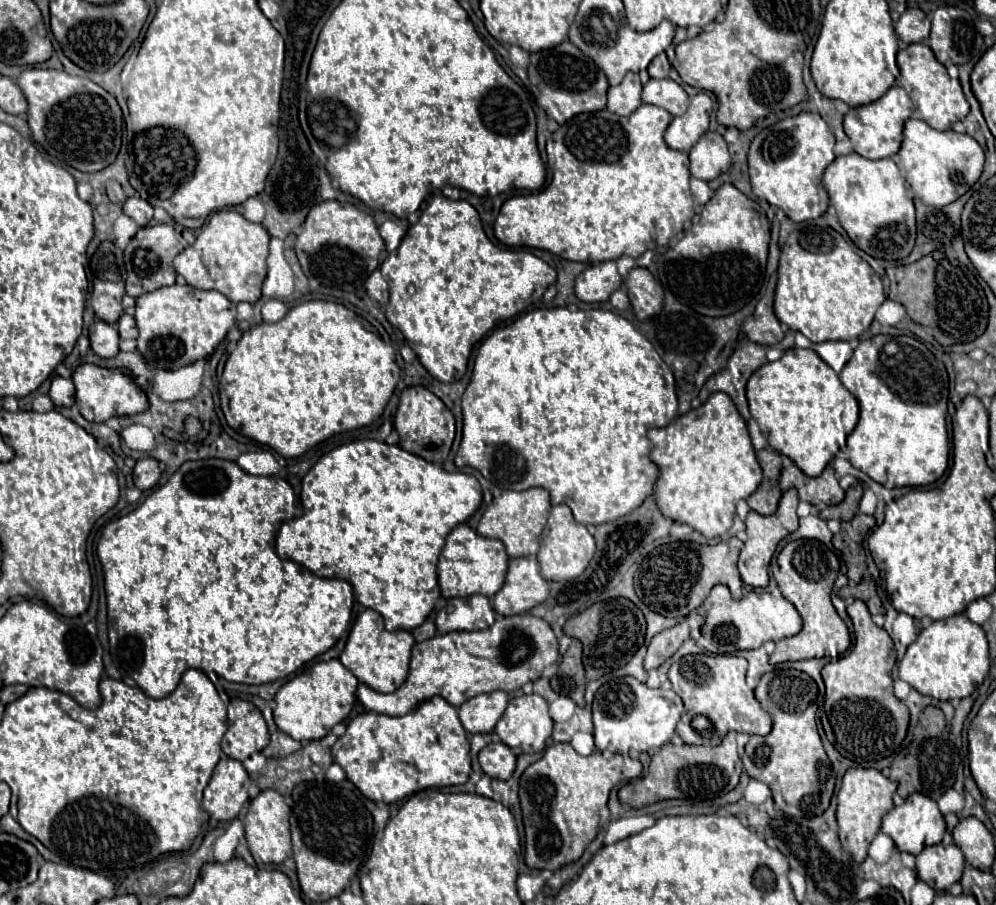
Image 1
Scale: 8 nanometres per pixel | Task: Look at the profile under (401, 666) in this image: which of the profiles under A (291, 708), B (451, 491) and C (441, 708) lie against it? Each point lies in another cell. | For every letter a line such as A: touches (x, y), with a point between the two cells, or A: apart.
A: touches (349, 670)
B: touches (384, 621)
C: apart

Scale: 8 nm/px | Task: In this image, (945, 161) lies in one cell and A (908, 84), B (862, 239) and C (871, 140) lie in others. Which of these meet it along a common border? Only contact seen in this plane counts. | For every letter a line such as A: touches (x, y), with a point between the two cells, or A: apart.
A: touches (929, 124)
B: touches (907, 189)
C: touches (902, 136)

